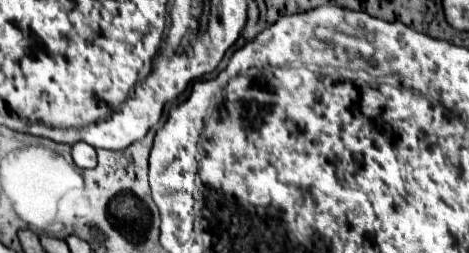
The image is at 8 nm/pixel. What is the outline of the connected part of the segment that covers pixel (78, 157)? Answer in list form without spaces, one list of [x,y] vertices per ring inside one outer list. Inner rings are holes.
[[[75,143],[73,145],[73,161],[81,169],[93,169],[97,165],[97,153],[87,143]]]

